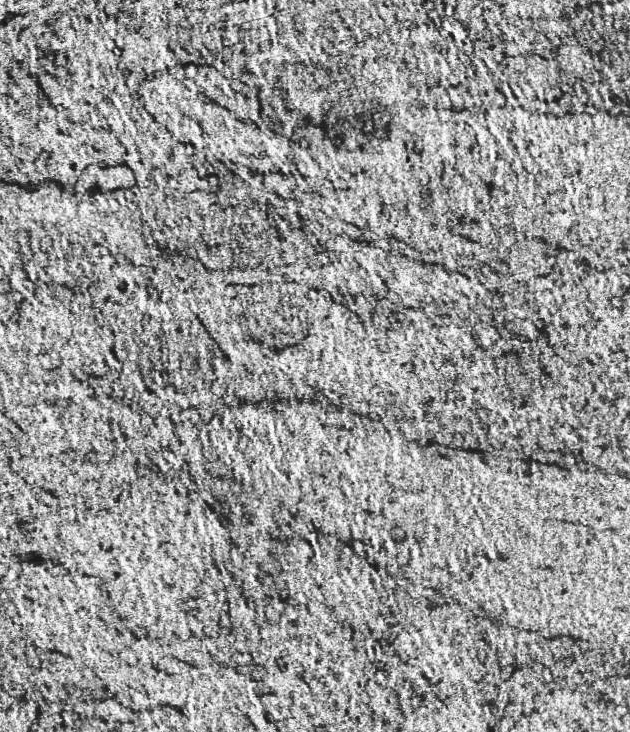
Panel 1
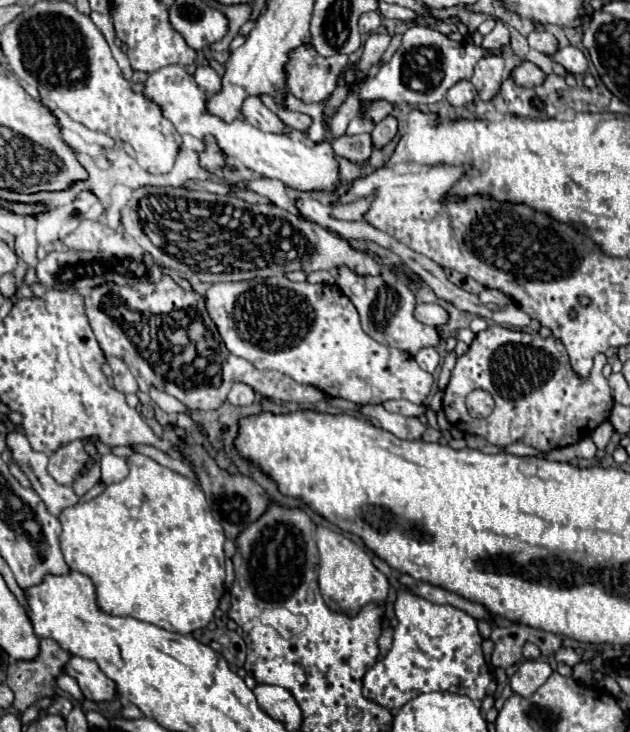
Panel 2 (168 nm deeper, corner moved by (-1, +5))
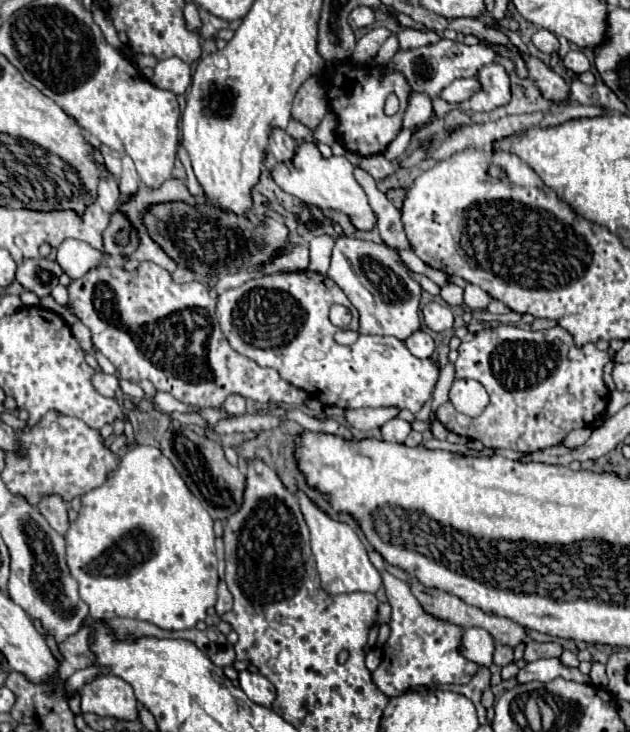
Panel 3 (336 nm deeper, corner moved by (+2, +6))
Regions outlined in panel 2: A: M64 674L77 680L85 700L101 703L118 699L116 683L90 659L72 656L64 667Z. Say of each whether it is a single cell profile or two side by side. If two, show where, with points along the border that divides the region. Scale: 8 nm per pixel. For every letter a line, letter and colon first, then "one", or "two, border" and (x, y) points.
A: one

